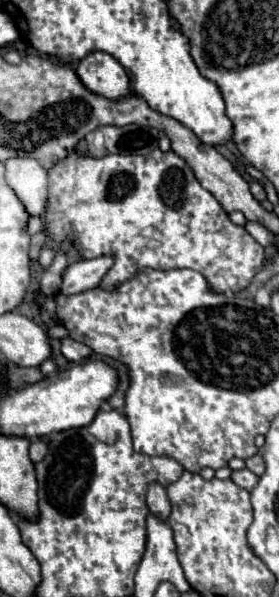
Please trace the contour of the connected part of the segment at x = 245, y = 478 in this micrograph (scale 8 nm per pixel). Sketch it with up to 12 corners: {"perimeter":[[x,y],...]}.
{"perimeter":[[248,468],[234,470],[230,480],[240,488],[252,490],[258,476]]}

